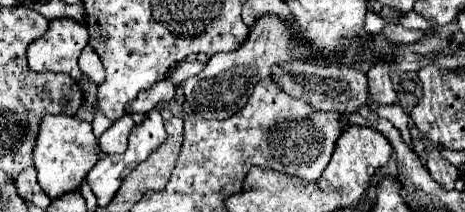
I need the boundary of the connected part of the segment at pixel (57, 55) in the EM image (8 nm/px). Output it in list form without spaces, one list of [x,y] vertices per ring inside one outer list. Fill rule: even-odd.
[[[71,18],[51,20],[43,38],[27,48],[29,66],[35,72],[61,72],[69,74],[73,80],[81,80],[83,74],[77,66],[77,58],[87,46],[87,40],[89,32],[85,24]]]

